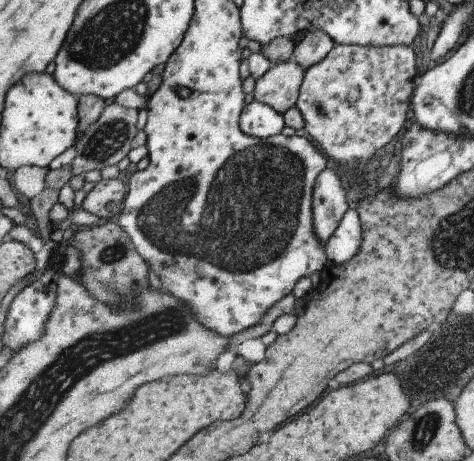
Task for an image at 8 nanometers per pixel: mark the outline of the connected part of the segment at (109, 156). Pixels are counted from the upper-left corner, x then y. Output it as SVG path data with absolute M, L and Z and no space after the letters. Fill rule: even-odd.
M108 101L99 118L89 124L85 130L81 130L81 134L77 136L74 144L76 155L70 165L72 176L85 175L90 170L100 171L101 168L111 165L116 165L118 171L125 170L129 164L126 155L131 149L136 134L137 115L138 110L136 109L123 108L112 101Z

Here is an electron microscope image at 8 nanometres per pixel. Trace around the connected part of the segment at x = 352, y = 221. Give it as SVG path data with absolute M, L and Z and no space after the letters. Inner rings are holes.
M347 210L333 234L327 238L324 252L327 262L345 264L361 246L361 226L356 210Z

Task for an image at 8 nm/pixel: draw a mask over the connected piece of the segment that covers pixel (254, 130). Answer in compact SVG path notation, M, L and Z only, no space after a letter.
M255 100L243 106L239 116L239 130L253 138L268 138L279 134L284 126L282 114Z

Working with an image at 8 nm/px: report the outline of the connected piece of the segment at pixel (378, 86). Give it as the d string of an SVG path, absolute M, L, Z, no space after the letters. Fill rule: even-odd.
M334 44L327 56L305 70L294 106L301 114L303 129L309 138L319 144L320 152L333 160L339 168L339 178L342 178L342 174L350 173L347 175L347 190L353 186L364 188L364 182L373 175L376 162L373 155L402 128L401 124L404 123L409 108L409 96L415 86L413 79L417 75L414 57L411 48L404 45L373 47ZM353 90L355 98L349 100L347 92Z

